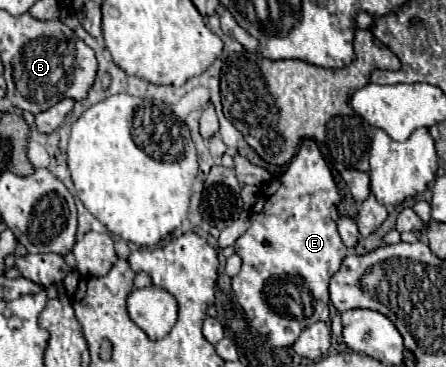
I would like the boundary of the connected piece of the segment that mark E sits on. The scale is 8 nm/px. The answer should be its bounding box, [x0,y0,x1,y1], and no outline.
[232,140,348,348]

